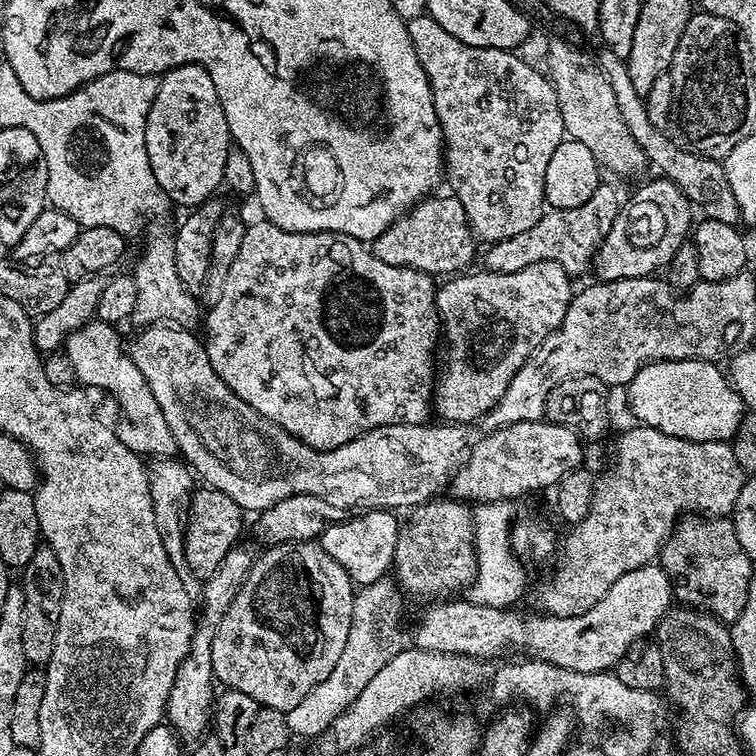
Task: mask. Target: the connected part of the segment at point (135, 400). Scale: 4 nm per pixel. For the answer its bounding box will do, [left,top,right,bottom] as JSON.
[66,318,178,458]

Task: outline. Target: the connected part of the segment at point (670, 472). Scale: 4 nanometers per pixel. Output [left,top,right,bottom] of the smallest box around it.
[540,426,746,618]

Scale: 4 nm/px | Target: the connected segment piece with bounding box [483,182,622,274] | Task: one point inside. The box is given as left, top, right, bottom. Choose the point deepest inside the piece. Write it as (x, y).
(570, 237)

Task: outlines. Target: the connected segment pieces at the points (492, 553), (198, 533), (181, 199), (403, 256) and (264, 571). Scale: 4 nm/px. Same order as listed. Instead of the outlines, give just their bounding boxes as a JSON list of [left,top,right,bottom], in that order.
[[466,501,526,608],[184,486,246,582],[146,64,234,210],[371,195,478,278],[212,542,356,713]]

